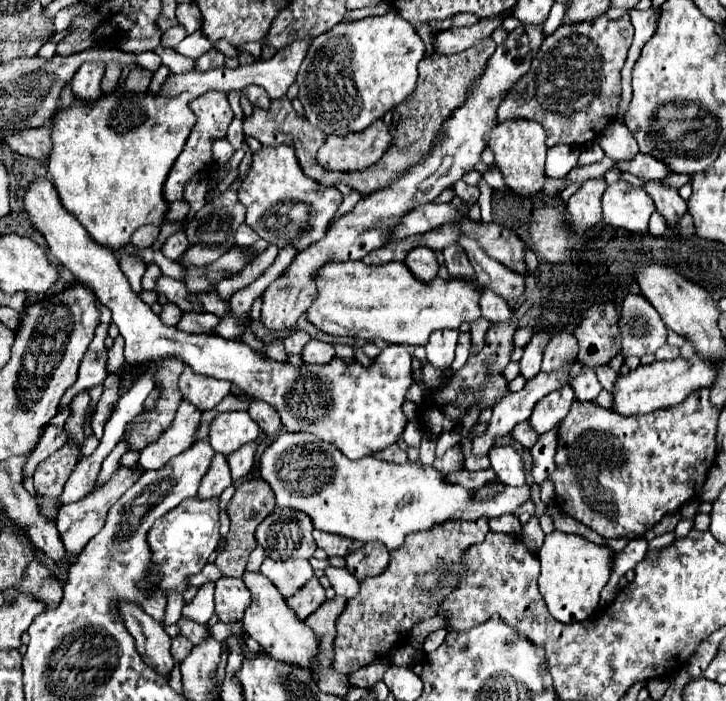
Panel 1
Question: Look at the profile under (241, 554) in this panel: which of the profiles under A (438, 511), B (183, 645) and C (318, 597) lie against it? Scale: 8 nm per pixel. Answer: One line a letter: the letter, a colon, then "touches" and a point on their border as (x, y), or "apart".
A: touches (270, 489)
B: apart
C: apart

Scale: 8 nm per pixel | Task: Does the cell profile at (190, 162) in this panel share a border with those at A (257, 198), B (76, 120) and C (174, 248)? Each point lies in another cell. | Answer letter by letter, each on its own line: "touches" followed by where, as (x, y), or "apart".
A: apart
B: touches (187, 137)
C: apart

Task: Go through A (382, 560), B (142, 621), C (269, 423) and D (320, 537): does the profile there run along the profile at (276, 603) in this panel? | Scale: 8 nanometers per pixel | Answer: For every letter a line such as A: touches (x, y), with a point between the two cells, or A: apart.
A: apart
B: apart
C: apart
D: apart

